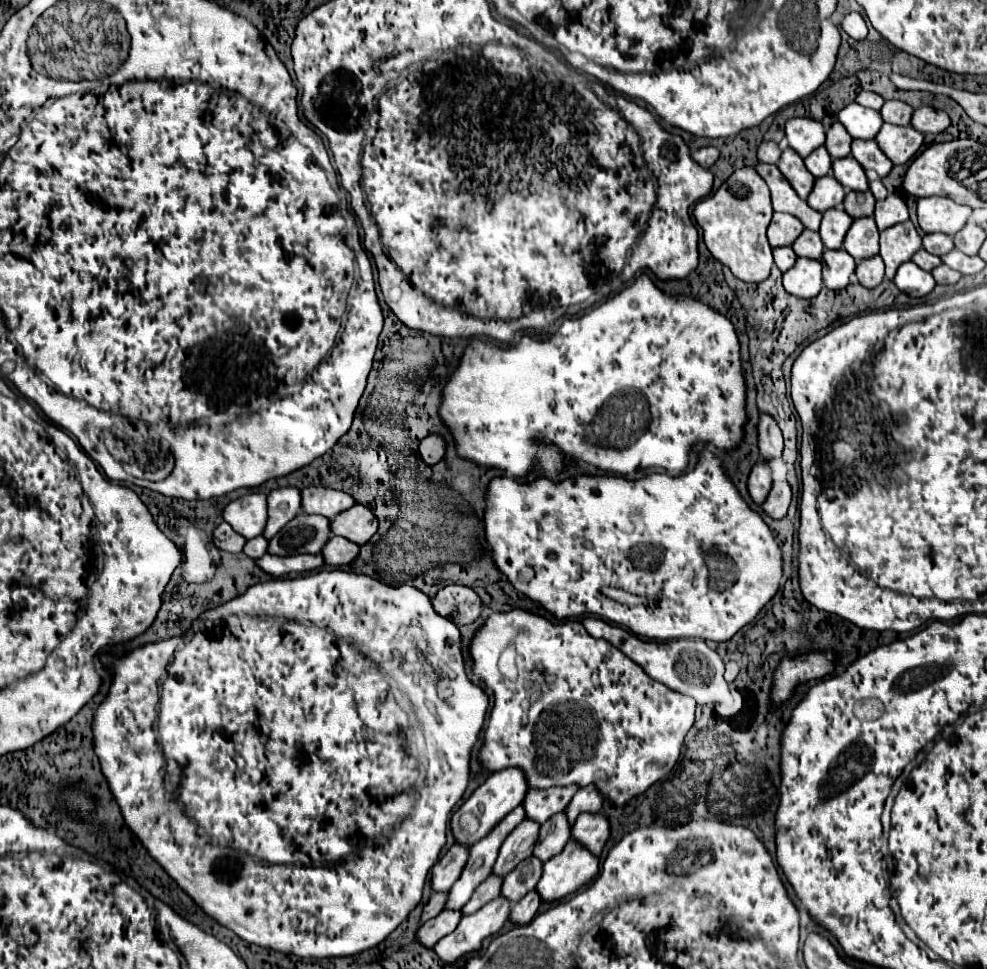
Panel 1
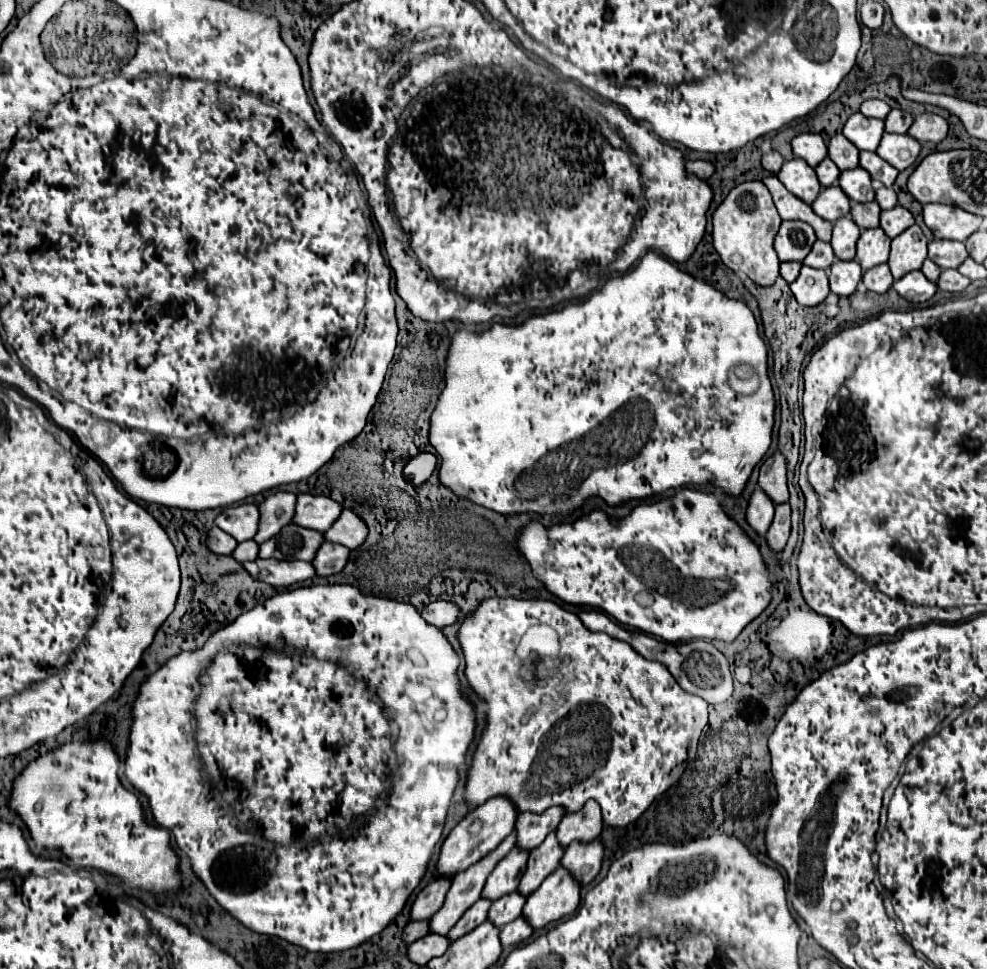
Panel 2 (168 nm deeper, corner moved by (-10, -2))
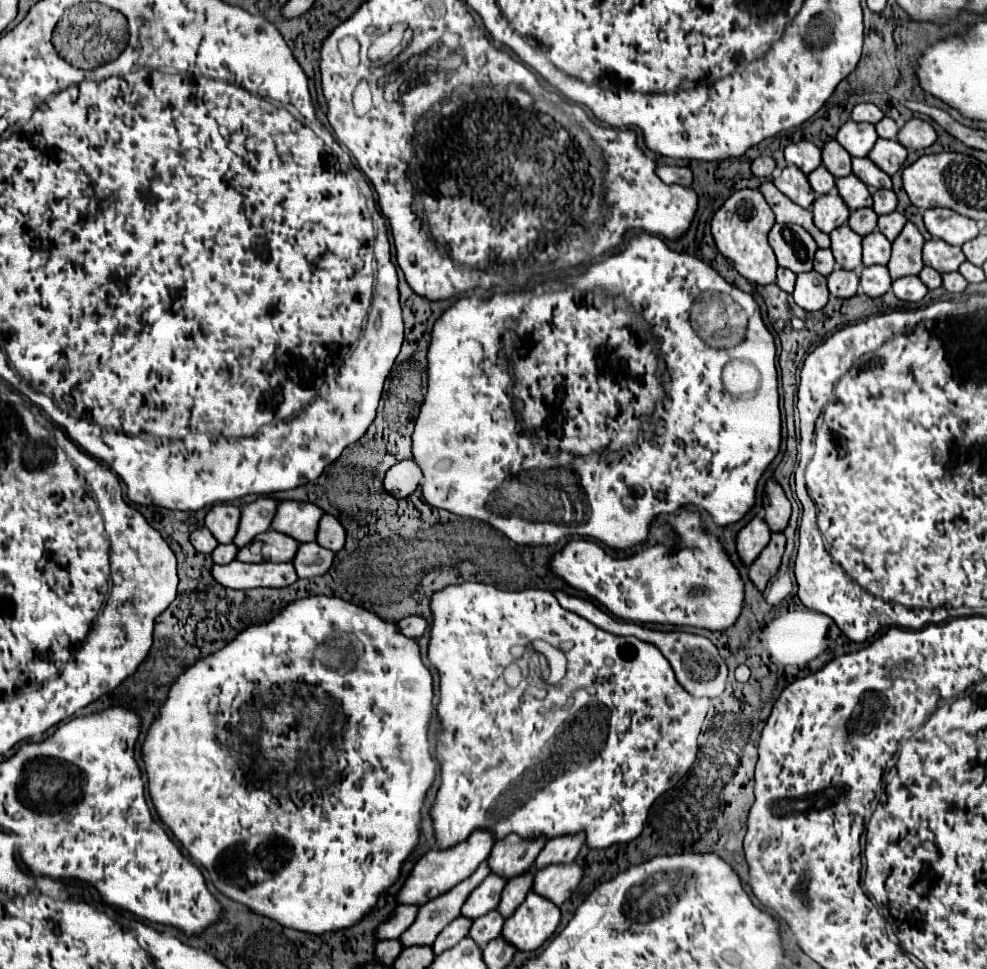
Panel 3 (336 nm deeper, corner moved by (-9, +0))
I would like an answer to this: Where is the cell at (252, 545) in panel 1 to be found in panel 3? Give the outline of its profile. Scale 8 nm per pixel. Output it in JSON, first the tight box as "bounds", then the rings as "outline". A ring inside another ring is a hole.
{"bounds":[212,543,238,565],"outline":[[[232,543],[230,545],[218,545],[214,551],[212,551],[212,561],[214,563],[220,563],[220,565],[224,565],[224,563],[230,563],[230,561],[234,561],[234,555],[238,553],[238,547],[234,547]]]}

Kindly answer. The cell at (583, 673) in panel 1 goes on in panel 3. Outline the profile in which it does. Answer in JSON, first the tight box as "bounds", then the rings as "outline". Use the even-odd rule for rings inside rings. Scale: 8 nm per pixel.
{"bounds":[428,583,710,849],"outline":[[[460,583],[460,585],[448,585],[440,591],[434,591],[434,595],[430,597],[428,661],[440,675],[440,701],[435,707],[435,714],[440,721],[441,730],[433,735],[436,745],[435,759],[440,771],[440,787],[436,791],[436,799],[430,809],[438,849],[450,849],[450,847],[466,841],[478,829],[490,831],[494,835],[494,841],[502,841],[510,833],[516,833],[522,839],[546,837],[546,841],[554,839],[554,837],[584,833],[586,845],[590,849],[608,849],[610,845],[616,845],[616,843],[630,843],[642,833],[652,803],[664,791],[672,789],[686,775],[690,765],[696,761],[696,753],[698,753],[696,739],[698,739],[700,727],[704,723],[704,717],[708,713],[710,701],[706,697],[696,699],[682,689],[682,685],[674,677],[670,663],[658,651],[658,647],[654,647],[652,643],[640,641],[636,637],[616,637],[608,631],[598,629],[584,617],[562,609],[560,603],[556,601],[556,597],[546,589],[500,591],[500,589],[496,589],[492,585],[484,585],[484,583]],[[536,639],[542,639],[546,643],[570,643],[570,647],[564,651],[564,655],[568,659],[568,671],[566,671],[566,677],[560,680],[556,687],[551,687],[542,693],[538,693],[536,689],[530,689],[526,685],[516,687],[518,691],[524,691],[524,695],[526,695],[524,705],[522,705],[522,703],[518,703],[518,699],[514,699],[514,689],[510,689],[506,685],[504,669],[512,661],[516,661],[514,649],[520,649],[522,643],[526,645],[528,641],[536,641]]]}

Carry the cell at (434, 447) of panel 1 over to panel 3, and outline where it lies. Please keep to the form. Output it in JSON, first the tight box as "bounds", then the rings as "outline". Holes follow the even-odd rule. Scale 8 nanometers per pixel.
{"bounds":[384,459,422,499],"outline":[[[412,459],[400,461],[384,475],[384,489],[390,495],[402,499],[408,497],[420,485],[420,479],[422,479],[422,471],[418,471],[418,465]]]}

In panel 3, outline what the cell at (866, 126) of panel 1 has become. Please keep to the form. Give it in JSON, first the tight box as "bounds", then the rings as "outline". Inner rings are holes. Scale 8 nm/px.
{"bounds":[836,121,878,157],"outline":[[[846,121],[838,129],[836,139],[852,157],[866,157],[870,153],[870,149],[874,147],[878,135],[876,135],[874,125]]]}

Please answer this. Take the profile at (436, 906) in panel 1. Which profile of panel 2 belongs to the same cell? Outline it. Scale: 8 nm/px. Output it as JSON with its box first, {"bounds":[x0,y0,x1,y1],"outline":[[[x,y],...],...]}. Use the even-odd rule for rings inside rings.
{"bounds":[405,919,429,943],"outline":[[[423,919],[423,921],[411,921],[407,927],[405,927],[405,943],[413,943],[415,939],[419,937],[425,937],[429,933],[429,919]]]}

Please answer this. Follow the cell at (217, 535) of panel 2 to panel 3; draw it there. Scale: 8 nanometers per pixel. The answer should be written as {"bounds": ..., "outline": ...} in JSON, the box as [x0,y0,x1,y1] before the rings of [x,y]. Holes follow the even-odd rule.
{"bounds":[190,527,218,555],"outline":[[[200,527],[200,529],[192,531],[192,533],[190,533],[190,543],[192,543],[192,547],[194,547],[198,553],[206,553],[206,555],[212,553],[214,547],[218,545],[218,541],[210,535],[208,527]]]}

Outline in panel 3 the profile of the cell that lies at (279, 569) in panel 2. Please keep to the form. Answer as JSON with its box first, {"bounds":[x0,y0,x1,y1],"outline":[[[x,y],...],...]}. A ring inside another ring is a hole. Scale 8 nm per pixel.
{"bounds":[210,563,298,589],"outline":[[[226,563],[212,565],[210,569],[216,583],[228,589],[254,589],[254,587],[288,587],[298,577],[292,563]]]}

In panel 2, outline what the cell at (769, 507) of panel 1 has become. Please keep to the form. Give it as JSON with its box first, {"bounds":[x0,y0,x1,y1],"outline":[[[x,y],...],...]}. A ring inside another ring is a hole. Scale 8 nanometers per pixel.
{"bounds":[767,503,791,551],"outline":[[[779,503],[775,509],[773,523],[767,531],[767,543],[775,549],[781,551],[789,539],[791,533],[791,505],[789,503]]]}

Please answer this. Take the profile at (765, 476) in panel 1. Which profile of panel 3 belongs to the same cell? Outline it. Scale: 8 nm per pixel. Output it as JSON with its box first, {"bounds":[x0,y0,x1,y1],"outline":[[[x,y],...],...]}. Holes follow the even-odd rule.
{"bounds":[736,517,770,565],"outline":[[[754,517],[740,533],[736,539],[736,551],[738,557],[744,565],[752,565],[758,555],[762,553],[762,549],[768,545],[770,541],[770,531],[766,527],[766,523],[758,517]]]}

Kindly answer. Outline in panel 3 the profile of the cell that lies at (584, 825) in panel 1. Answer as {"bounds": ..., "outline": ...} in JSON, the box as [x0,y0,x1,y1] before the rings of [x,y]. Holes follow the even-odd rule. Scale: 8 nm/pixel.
{"bounds":[530,863,582,907],"outline":[[[570,863],[570,867],[546,867],[546,871],[534,871],[530,891],[560,907],[578,887],[580,879],[582,869],[576,863]]]}

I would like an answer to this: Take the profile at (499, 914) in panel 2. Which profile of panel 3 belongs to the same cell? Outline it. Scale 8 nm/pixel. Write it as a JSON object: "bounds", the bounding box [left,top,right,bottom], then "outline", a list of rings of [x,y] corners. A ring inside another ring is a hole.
{"bounds":[468,911,504,947],"outline":[[[492,911],[490,915],[484,915],[482,919],[476,919],[476,921],[472,923],[472,929],[470,929],[468,935],[470,935],[480,947],[484,947],[484,945],[488,945],[492,939],[496,939],[496,937],[500,935],[502,923],[504,923],[504,919],[502,919],[496,911]]]}

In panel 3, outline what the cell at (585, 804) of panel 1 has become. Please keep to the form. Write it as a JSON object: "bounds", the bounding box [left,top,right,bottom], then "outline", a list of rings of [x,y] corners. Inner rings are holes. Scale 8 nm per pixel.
{"bounds":[534,835,582,869],"outline":[[[574,835],[574,839],[552,839],[544,845],[544,849],[538,853],[534,865],[536,869],[544,869],[548,865],[560,865],[560,863],[572,863],[582,847],[582,837]]]}

